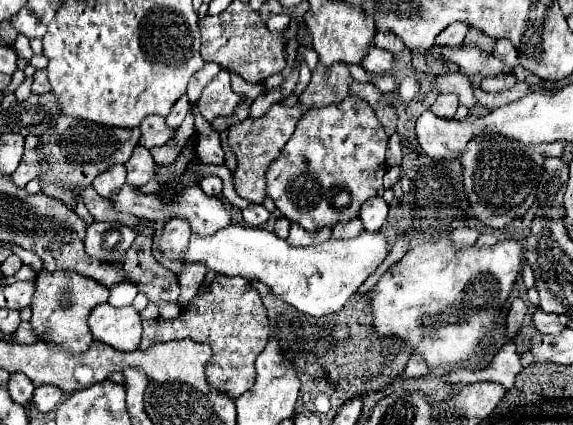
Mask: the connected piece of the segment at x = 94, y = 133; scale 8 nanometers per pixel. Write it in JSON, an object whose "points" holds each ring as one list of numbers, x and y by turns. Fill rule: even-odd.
{"points":[[60,113,56,125,52,125,48,133,42,137,42,145,36,147,42,157,42,173,40,173,44,185,42,193,60,199,64,205,72,207,74,195,82,195,82,189,94,181,92,187,96,189,96,193,108,199,116,189,120,189,126,183,126,167,116,163,126,163,138,141,140,141,138,127,134,129,104,127],[96,175,98,179,94,179]]}

